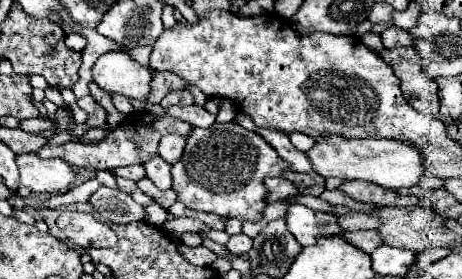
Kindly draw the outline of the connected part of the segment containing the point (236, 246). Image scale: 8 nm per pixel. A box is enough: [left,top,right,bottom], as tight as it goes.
[226,233,252,255]

